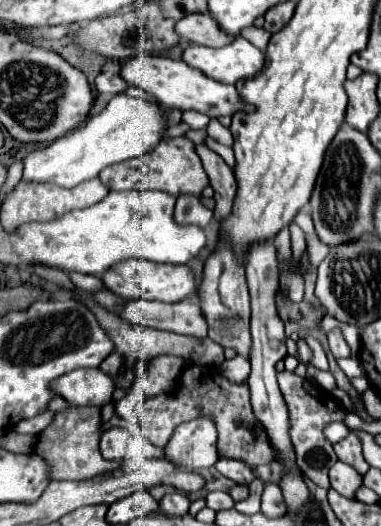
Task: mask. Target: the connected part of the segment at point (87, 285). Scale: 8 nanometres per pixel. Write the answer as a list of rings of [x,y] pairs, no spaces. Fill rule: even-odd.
[[[69,273],[71,281],[83,289],[83,291],[91,291],[95,293],[95,289],[101,289],[101,283],[99,283],[99,277],[91,277],[91,275],[81,275],[81,273]]]

